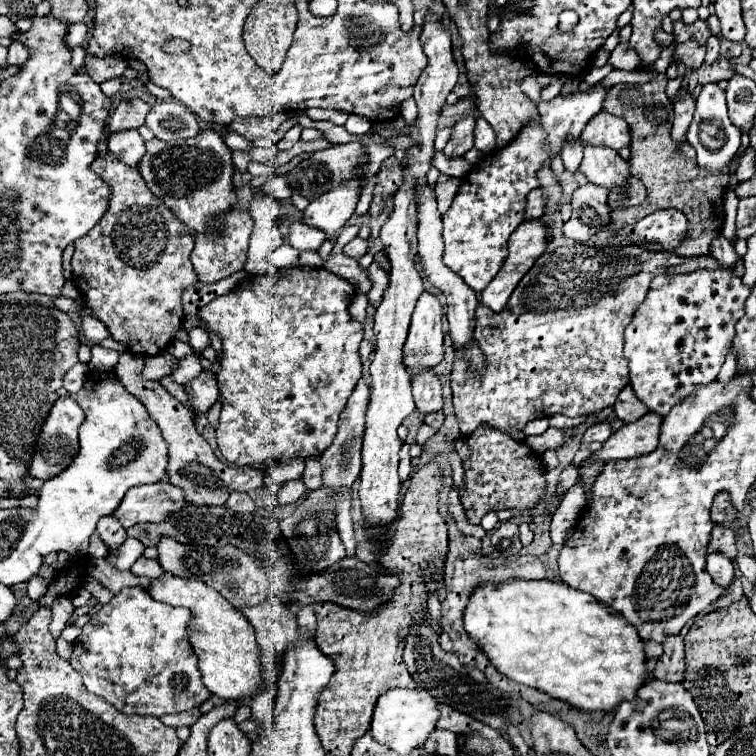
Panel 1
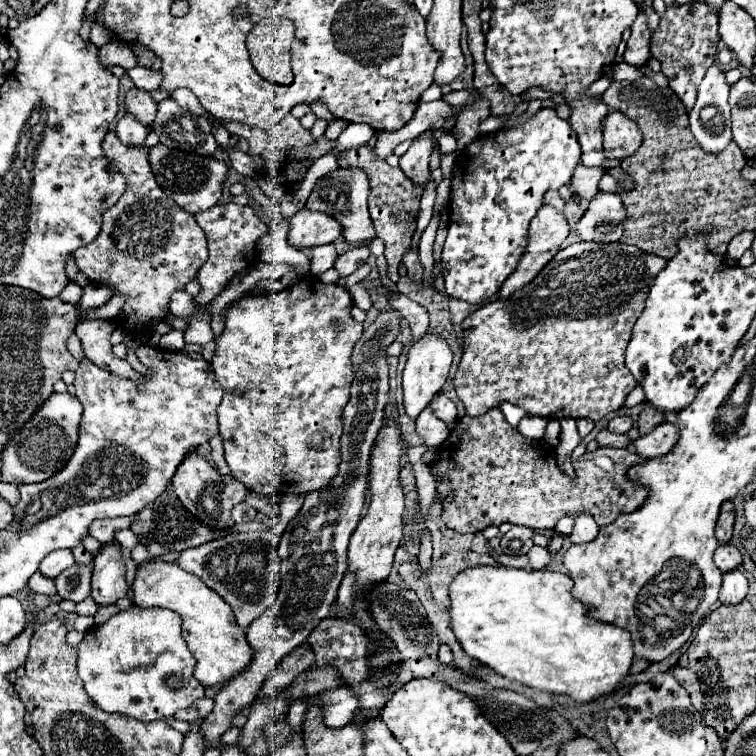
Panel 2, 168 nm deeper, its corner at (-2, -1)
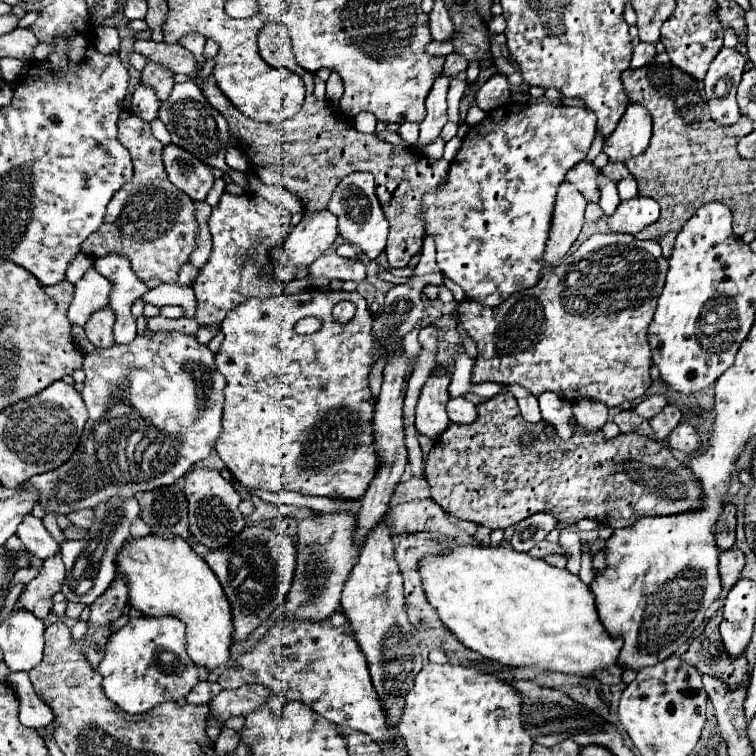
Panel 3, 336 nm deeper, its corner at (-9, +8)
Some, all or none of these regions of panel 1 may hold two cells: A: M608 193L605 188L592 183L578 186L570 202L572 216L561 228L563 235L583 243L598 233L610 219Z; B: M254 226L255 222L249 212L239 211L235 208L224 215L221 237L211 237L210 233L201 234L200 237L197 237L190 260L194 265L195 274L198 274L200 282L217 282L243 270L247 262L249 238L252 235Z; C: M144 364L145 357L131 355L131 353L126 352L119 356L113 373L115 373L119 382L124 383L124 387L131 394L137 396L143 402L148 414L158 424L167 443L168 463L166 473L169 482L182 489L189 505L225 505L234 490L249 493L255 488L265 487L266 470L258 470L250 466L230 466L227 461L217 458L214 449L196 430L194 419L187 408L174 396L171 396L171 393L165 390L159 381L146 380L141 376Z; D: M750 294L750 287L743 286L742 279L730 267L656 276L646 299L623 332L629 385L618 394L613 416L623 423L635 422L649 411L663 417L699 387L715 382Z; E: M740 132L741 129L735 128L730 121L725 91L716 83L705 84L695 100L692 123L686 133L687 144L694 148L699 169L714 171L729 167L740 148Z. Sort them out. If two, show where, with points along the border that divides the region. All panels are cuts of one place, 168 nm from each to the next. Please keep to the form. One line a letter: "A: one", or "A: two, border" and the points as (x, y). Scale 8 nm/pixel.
A: one
B: one
C: one
D: two, border (629, 384), (633, 393), (649, 410)
E: one

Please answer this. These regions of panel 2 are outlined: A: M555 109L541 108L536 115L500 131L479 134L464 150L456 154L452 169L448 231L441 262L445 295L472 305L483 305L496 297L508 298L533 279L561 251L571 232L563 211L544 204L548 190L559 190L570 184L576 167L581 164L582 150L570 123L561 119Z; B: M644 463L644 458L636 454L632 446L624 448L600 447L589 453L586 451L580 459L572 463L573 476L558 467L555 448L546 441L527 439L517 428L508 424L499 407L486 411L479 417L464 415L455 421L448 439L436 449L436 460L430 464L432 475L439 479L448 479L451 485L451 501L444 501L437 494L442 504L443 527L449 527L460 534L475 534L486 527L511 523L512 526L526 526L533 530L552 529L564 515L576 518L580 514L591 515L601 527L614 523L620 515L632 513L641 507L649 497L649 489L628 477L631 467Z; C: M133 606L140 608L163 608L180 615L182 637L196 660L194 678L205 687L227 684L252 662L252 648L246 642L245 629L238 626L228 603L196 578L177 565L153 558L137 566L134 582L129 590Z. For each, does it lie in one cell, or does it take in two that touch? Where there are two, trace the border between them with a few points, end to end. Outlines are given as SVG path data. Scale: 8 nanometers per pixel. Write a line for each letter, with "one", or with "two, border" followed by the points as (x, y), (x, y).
A: two, border (543, 203), (528, 225), (527, 244), (524, 251), (515, 269), (499, 288), (497, 296)
B: one
C: one

